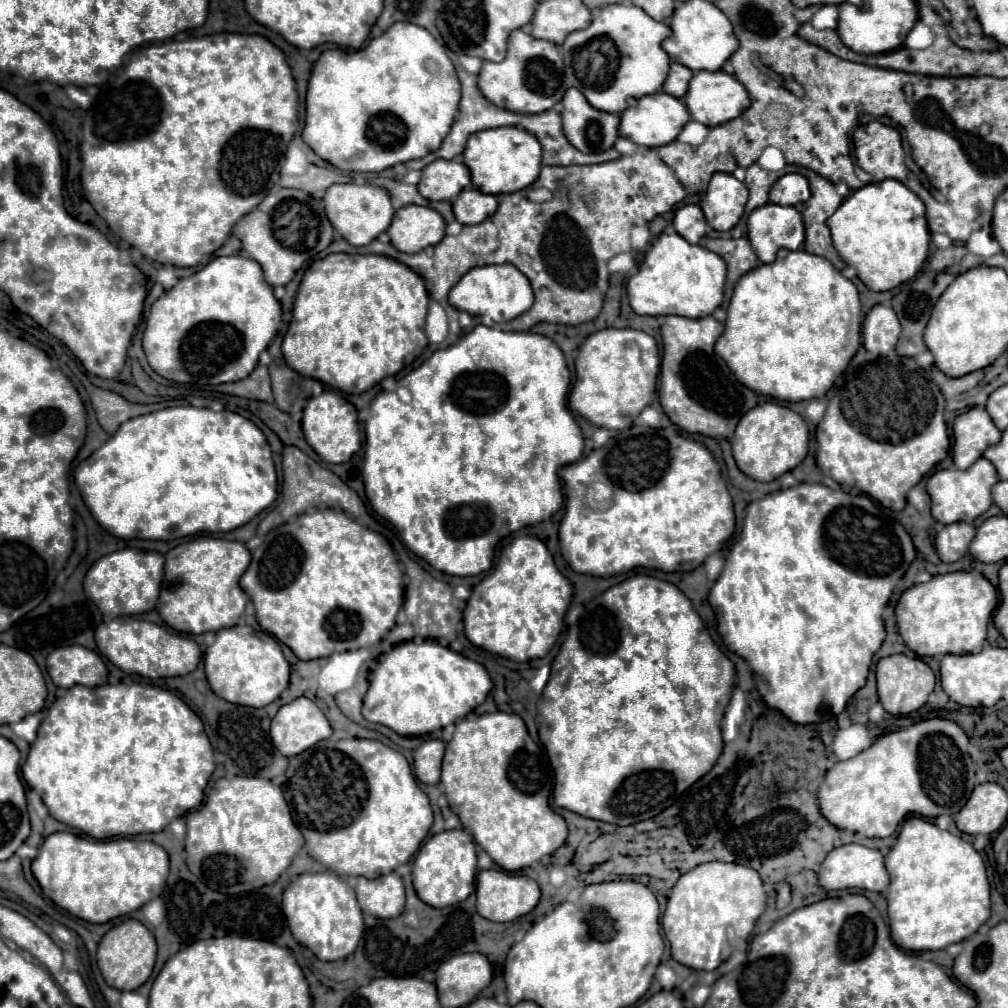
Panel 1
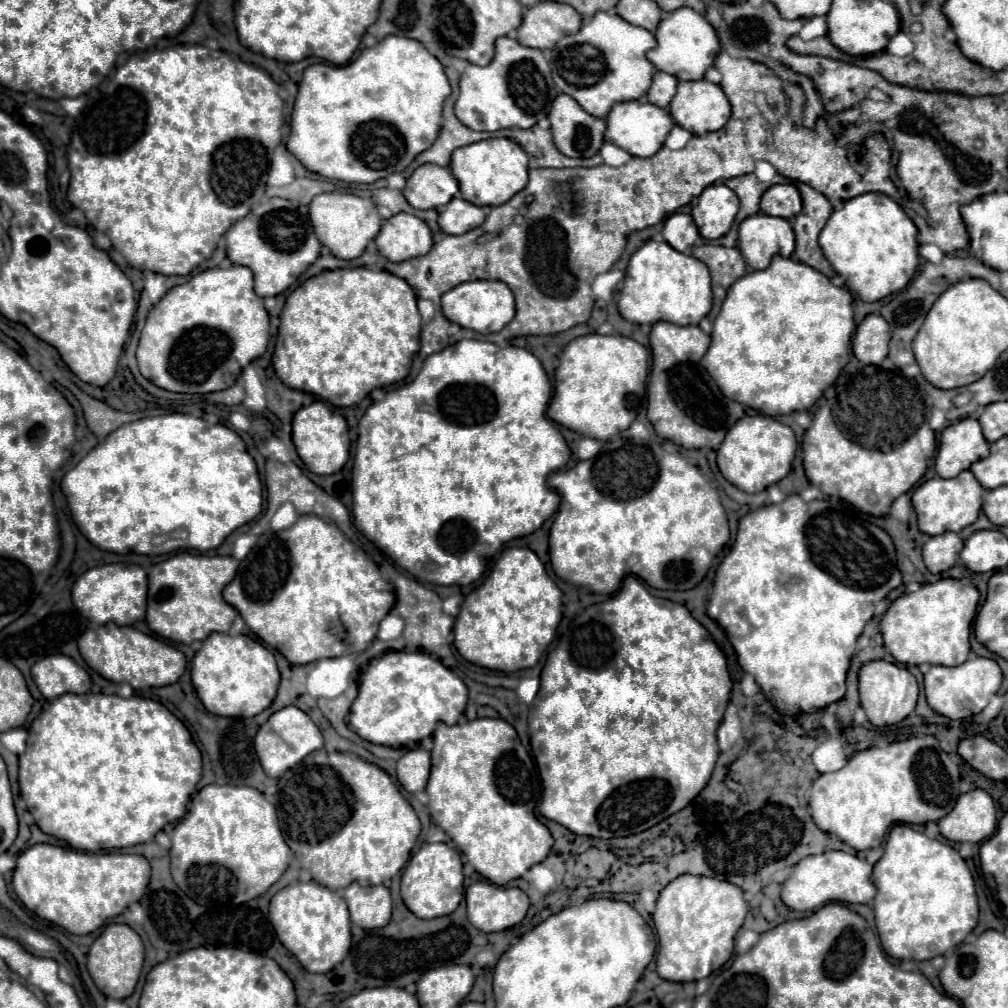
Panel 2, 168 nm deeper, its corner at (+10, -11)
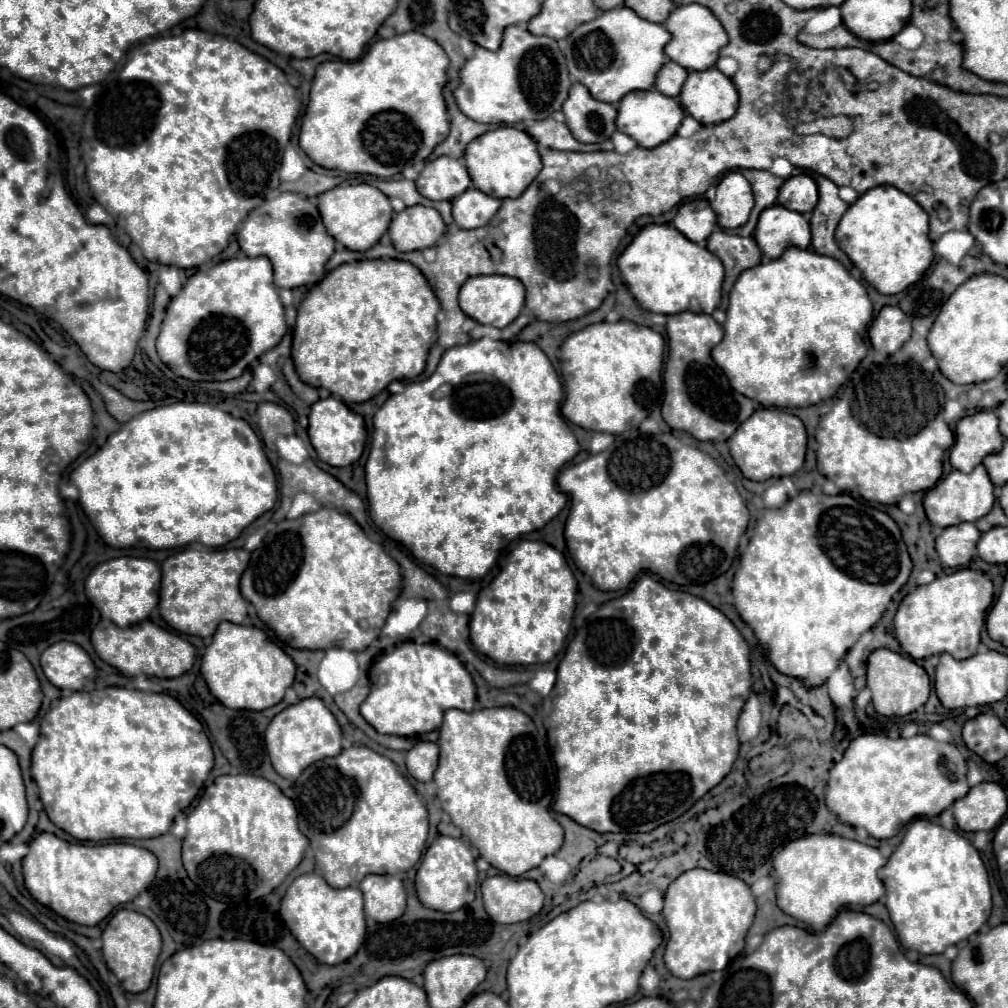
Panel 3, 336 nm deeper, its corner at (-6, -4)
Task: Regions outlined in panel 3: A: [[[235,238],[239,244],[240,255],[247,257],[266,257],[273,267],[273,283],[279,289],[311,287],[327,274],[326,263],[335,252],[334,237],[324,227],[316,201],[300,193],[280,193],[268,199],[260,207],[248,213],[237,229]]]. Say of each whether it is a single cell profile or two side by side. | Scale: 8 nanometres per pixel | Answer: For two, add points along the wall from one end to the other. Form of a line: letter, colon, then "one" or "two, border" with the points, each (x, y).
A: one

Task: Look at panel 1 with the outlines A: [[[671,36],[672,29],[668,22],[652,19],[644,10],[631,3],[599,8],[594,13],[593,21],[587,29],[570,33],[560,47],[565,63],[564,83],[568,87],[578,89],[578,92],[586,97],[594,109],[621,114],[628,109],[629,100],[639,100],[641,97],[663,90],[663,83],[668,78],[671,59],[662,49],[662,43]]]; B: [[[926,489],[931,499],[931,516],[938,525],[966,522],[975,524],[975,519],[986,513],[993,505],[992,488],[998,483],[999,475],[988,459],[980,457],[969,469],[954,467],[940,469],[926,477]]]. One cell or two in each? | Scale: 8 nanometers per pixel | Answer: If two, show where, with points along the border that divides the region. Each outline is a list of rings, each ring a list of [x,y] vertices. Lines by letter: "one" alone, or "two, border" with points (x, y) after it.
A: one
B: one

